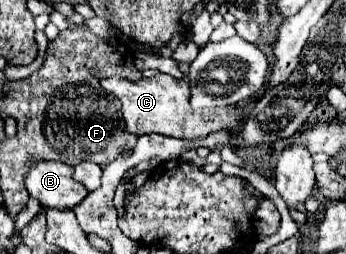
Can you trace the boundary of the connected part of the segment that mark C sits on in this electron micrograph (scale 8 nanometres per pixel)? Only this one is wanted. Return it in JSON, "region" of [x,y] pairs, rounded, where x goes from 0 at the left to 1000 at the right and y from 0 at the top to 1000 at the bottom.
{"region":[[[263,280],[292,343],[315,366],[327,366],[350,398],[350,445],[361,476],[361,516],[384,531],[431,531],[460,524],[477,539],[512,539],[512,547],[592,547],[604,524],[633,508],[685,508],[685,492],[702,469],[702,429],[691,421],[645,421],[645,429],[581,429],[564,437],[546,421],[546,374],[540,374],[540,319],[506,319],[494,295],[448,295],[436,311],[402,311],[373,319],[355,303],[292,303],[280,280]]]}

